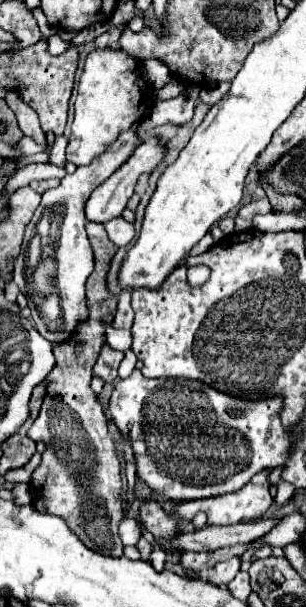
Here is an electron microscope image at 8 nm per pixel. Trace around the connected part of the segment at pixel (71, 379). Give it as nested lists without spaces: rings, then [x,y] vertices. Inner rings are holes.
[[[87,222],[87,236],[95,258],[95,270],[87,282],[89,322],[85,322],[85,326],[81,326],[81,330],[77,330],[69,342],[63,342],[63,346],[53,346],[57,366],[47,378],[49,392],[45,394],[41,412],[27,432],[31,440],[47,444],[43,462],[33,472],[29,492],[37,510],[63,518],[87,548],[103,556],[117,558],[123,556],[123,544],[117,534],[117,526],[123,518],[121,462],[103,408],[89,386],[91,368],[97,362],[99,348],[105,340],[101,318],[105,314],[113,314],[117,308],[117,298],[107,290],[107,272],[117,246],[109,242],[103,224]]]

